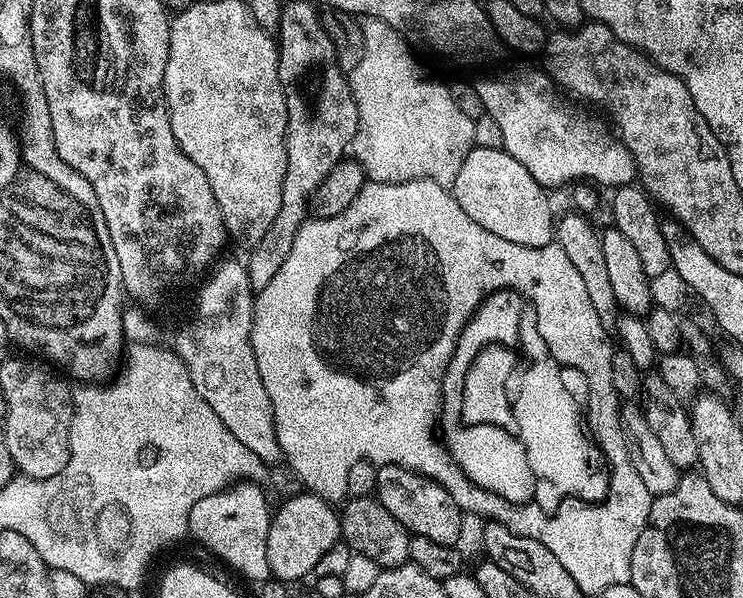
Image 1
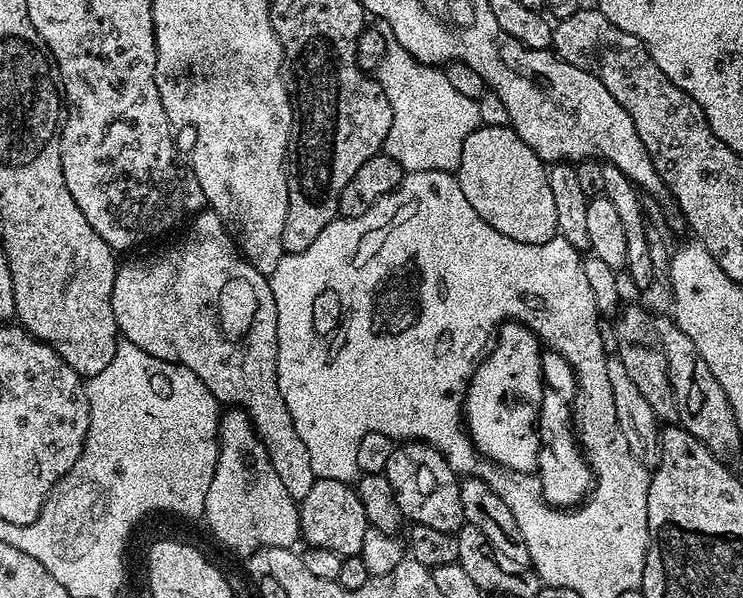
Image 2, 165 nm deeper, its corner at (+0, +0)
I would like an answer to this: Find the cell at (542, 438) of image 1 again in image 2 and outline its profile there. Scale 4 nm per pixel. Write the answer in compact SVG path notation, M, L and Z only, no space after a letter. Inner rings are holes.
M545 391L538 413L538 431L541 443L538 475L544 501L558 508L571 509L589 495L594 484L594 477L577 437L576 440L572 437L574 412L570 407L569 397L567 400L560 392Z

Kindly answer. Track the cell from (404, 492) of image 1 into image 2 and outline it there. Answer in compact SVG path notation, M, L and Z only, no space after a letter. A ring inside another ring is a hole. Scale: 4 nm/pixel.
M400 442L393 447L390 462L386 462L382 475L388 479L394 490L394 498L398 498L400 515L405 521L422 526L431 526L433 530L446 530L450 533L460 531L464 522L462 514L462 498L460 497L460 480L456 471L448 465L446 458L434 446L423 442Z

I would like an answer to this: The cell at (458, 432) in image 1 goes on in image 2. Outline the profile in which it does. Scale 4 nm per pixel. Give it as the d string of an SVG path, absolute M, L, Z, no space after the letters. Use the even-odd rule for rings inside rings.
M505 322L500 325L486 355L477 364L472 377L468 380L468 388L464 391L464 426L468 429L468 437L474 442L481 456L509 468L511 472L535 473L540 466L540 433L538 431L538 413L541 398L544 397L544 356L540 353L542 341L535 336L525 324ZM504 400L513 400L520 404L520 420L516 416L508 416L508 404Z

